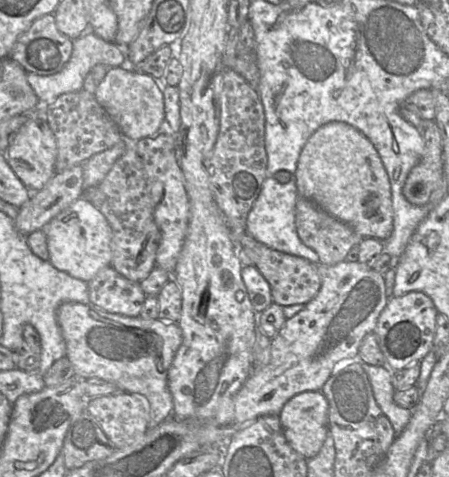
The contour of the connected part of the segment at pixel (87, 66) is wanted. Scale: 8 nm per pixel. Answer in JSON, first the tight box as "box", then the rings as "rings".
{"box":[27,30,125,104],"rings":[[[93,30],[91,33],[82,34],[73,40],[73,50],[69,60],[63,68],[52,75],[43,76],[34,73],[27,73],[27,80],[41,104],[54,102],[60,95],[78,92],[84,86],[84,80],[88,73],[97,64],[104,64],[109,67],[120,67],[125,60],[123,48],[115,43],[109,43],[98,37]]]}

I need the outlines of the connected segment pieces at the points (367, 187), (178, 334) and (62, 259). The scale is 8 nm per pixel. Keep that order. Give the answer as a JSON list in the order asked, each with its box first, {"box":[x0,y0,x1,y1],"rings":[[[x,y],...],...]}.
[{"box":[296,121,393,241],"rings":[[[331,121],[319,127],[300,153],[296,179],[299,196],[311,200],[363,238],[384,241],[391,236],[393,209],[387,172],[373,144],[353,126]]]},{"box":[56,302,182,428],"rings":[[[66,302],[56,312],[57,323],[66,344],[66,357],[71,362],[75,377],[84,380],[100,378],[114,383],[120,392],[141,395],[150,412],[150,428],[156,427],[173,414],[173,397],[168,387],[168,371],[182,343],[182,331],[178,322],[143,319],[140,315],[129,317],[107,312],[96,305]]]},{"box":[44,194,112,282],"rings":[[[82,194],[70,206],[52,218],[44,227],[49,262],[70,276],[89,282],[112,262],[112,230],[102,212]]]}]

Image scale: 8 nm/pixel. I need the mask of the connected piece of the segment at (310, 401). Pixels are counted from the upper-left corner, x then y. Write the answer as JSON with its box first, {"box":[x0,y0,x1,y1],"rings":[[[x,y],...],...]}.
{"box":[279,391,329,459],"rings":[[[304,391],[290,398],[279,414],[289,445],[306,459],[320,451],[328,433],[329,404],[319,391]]]}

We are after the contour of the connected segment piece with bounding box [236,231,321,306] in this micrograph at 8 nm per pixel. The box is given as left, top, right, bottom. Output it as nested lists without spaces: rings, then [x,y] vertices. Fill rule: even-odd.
[[[247,231],[239,236],[236,241],[238,247],[248,248],[253,251],[254,265],[268,281],[271,288],[273,302],[280,306],[290,306],[295,304],[306,305],[318,293],[321,287],[321,279],[310,261],[283,253],[269,248],[263,243],[254,239]]]

